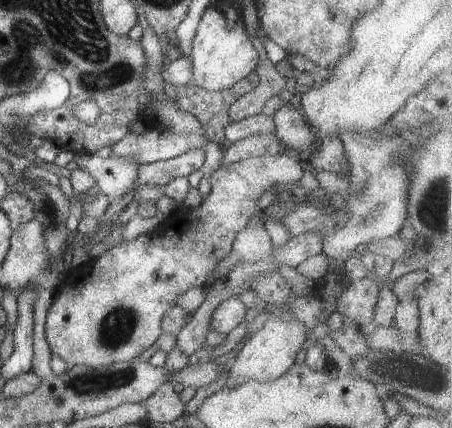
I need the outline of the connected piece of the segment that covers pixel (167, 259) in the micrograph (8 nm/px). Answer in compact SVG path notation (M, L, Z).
M284 151L274 155L247 157L221 165L209 174L210 191L202 197L198 206L191 207L191 210L174 212L174 215L164 218L159 229L109 247L101 255L71 269L60 281L44 318L44 337L50 354L56 354L68 366L85 365L87 369L104 367L119 361L131 361L157 340L161 333L162 314L175 305L179 294L193 286L206 287L219 280L213 276L213 270L229 254L235 236L245 228L247 220L256 211L255 202L261 192L265 192L277 180L297 180L299 176L299 164L288 158Z

